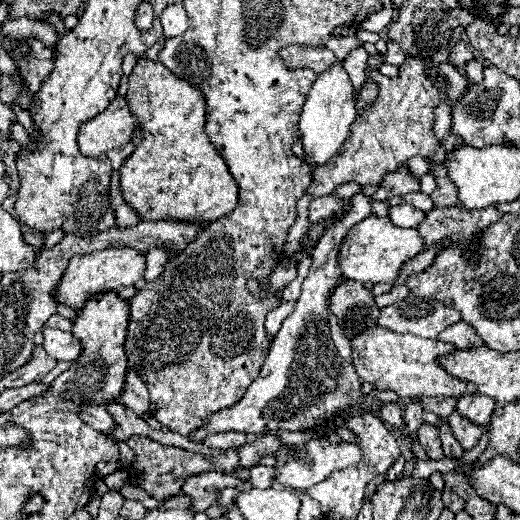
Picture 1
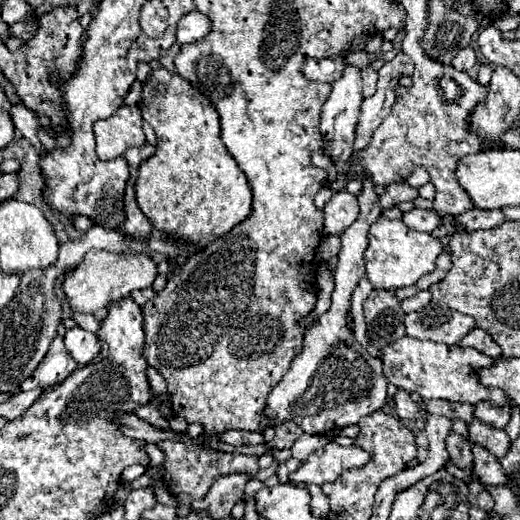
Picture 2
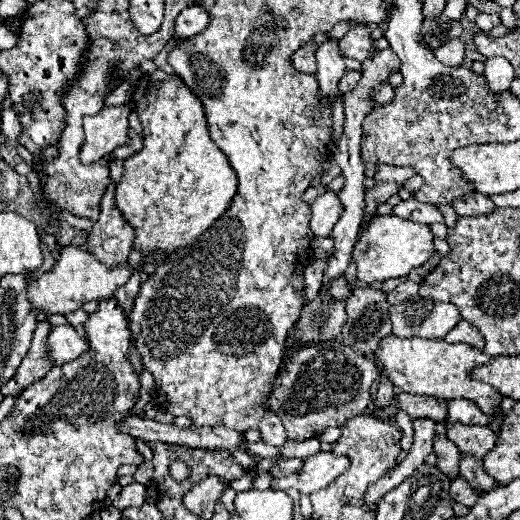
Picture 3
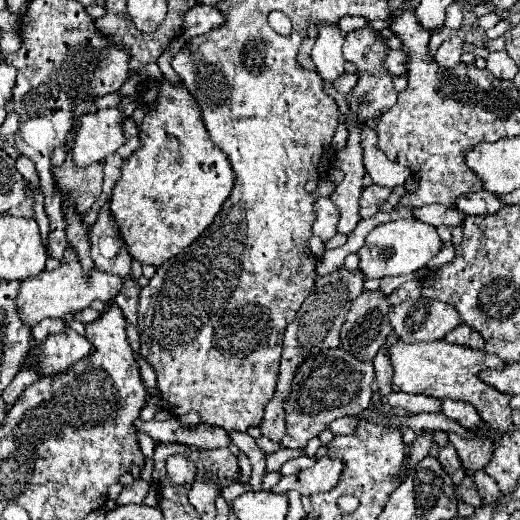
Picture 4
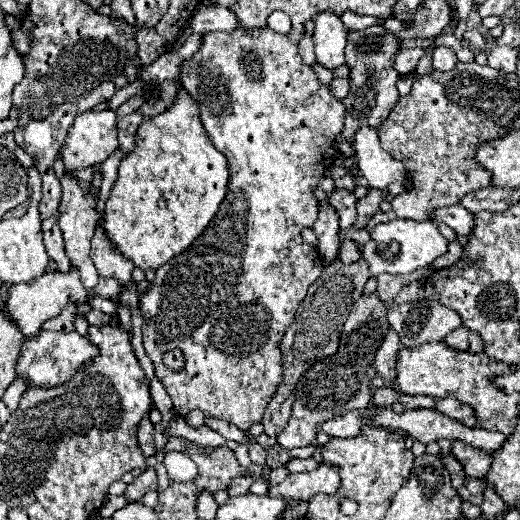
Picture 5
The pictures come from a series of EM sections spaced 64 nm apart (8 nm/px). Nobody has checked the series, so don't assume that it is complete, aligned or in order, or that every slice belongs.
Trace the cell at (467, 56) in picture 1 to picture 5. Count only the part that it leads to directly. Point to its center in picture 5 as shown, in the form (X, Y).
(444, 59)

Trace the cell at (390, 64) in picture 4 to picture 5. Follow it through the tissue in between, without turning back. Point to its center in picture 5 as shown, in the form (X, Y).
(406, 61)

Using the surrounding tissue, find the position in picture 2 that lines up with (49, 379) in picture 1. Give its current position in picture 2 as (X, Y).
(67, 379)

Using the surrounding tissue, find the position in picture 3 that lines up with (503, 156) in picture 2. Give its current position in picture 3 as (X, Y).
(492, 147)

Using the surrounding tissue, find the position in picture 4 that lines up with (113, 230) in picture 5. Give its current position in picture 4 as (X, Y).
(113, 230)

